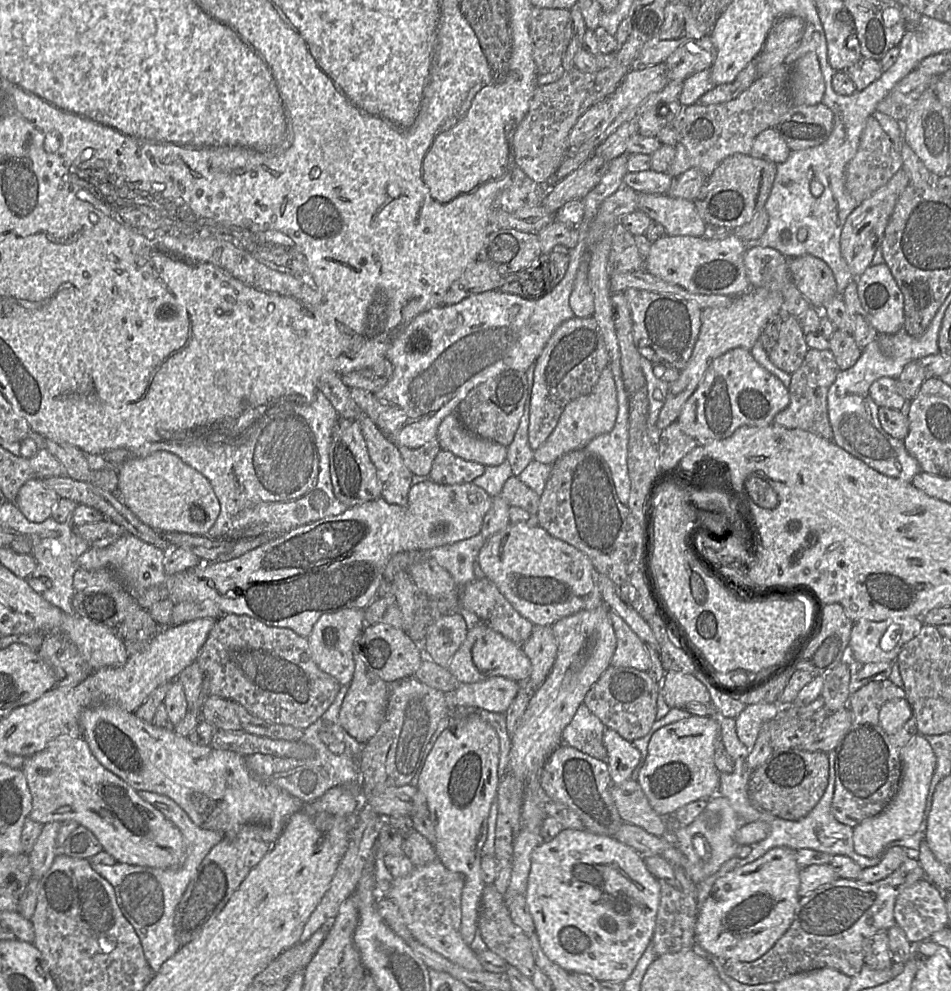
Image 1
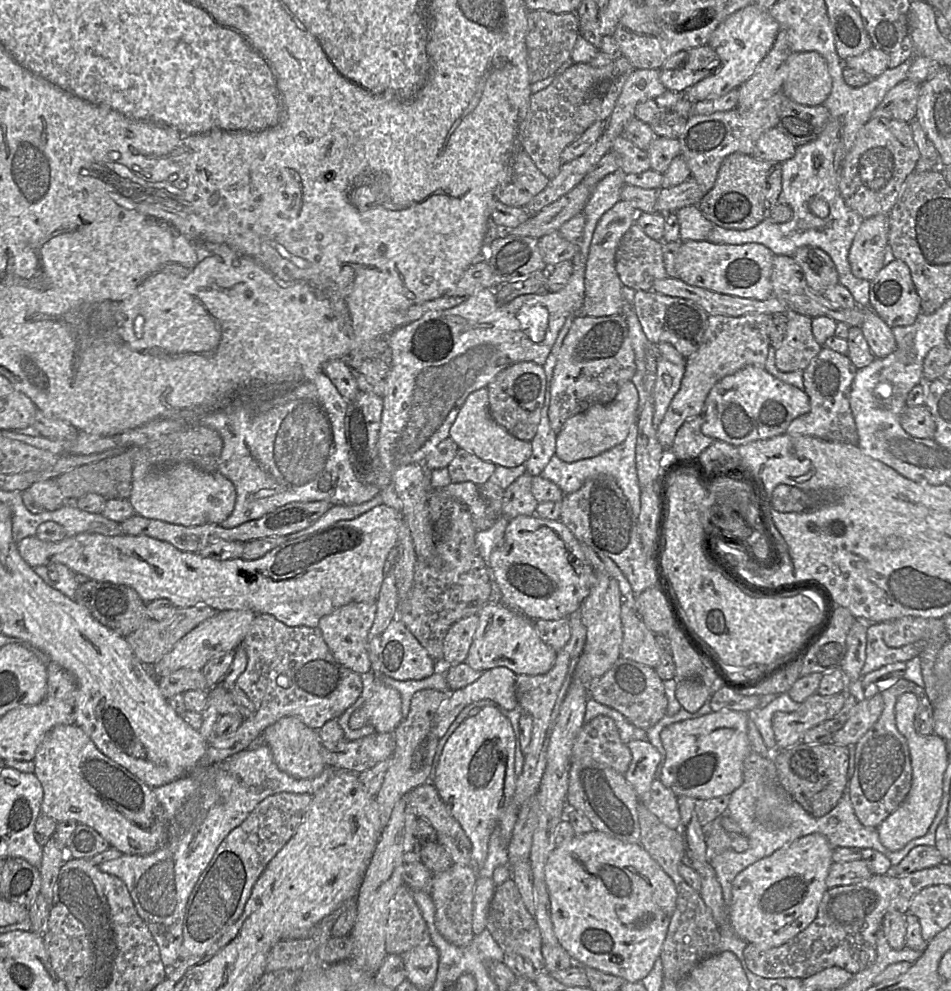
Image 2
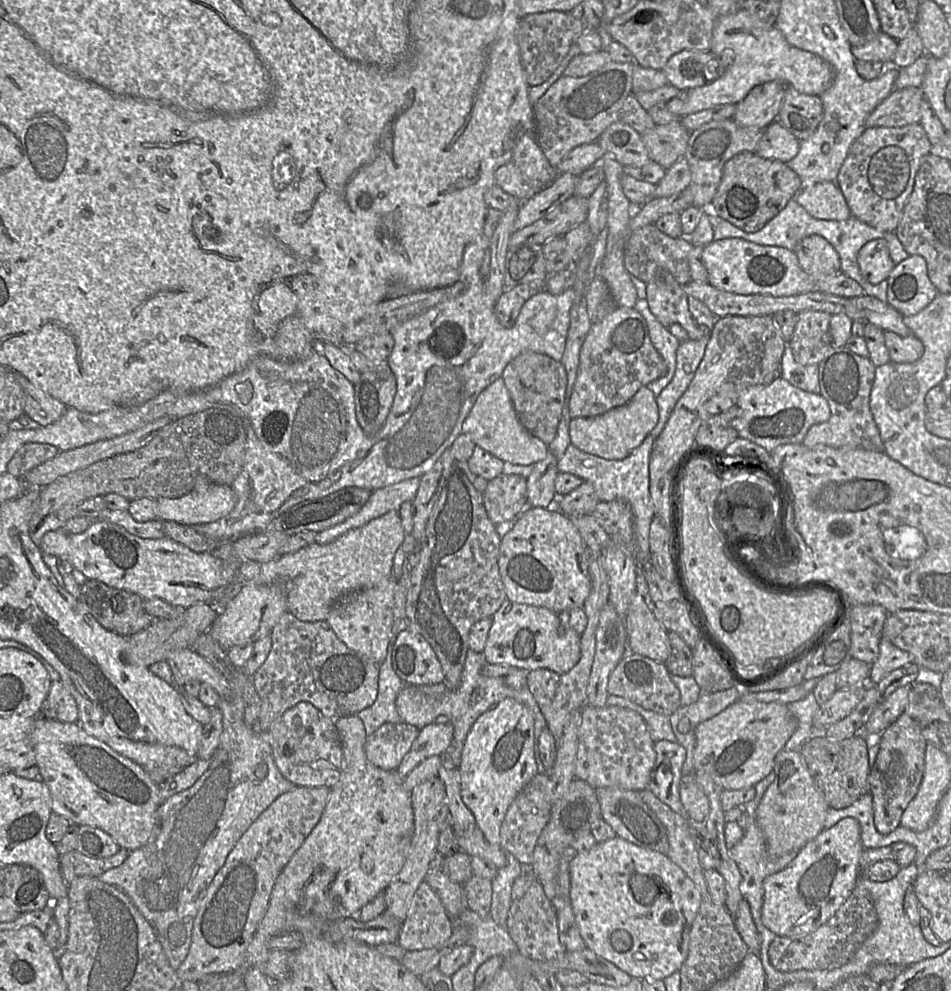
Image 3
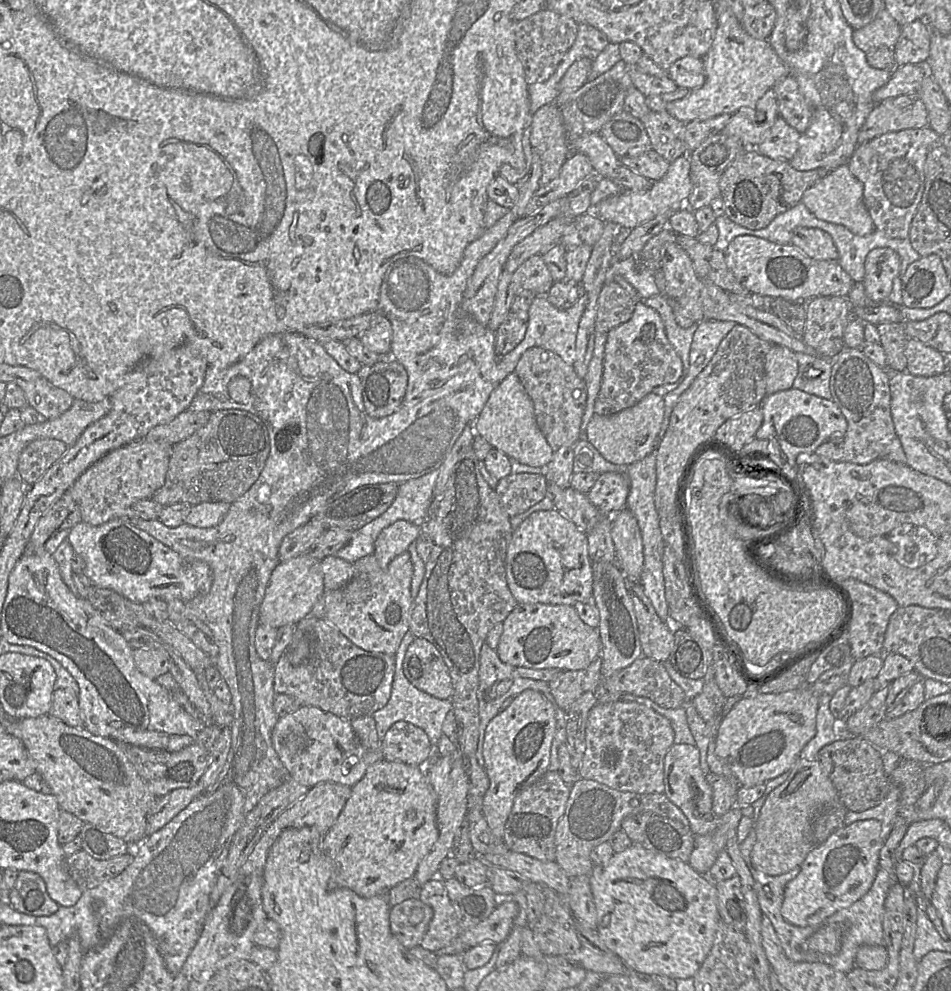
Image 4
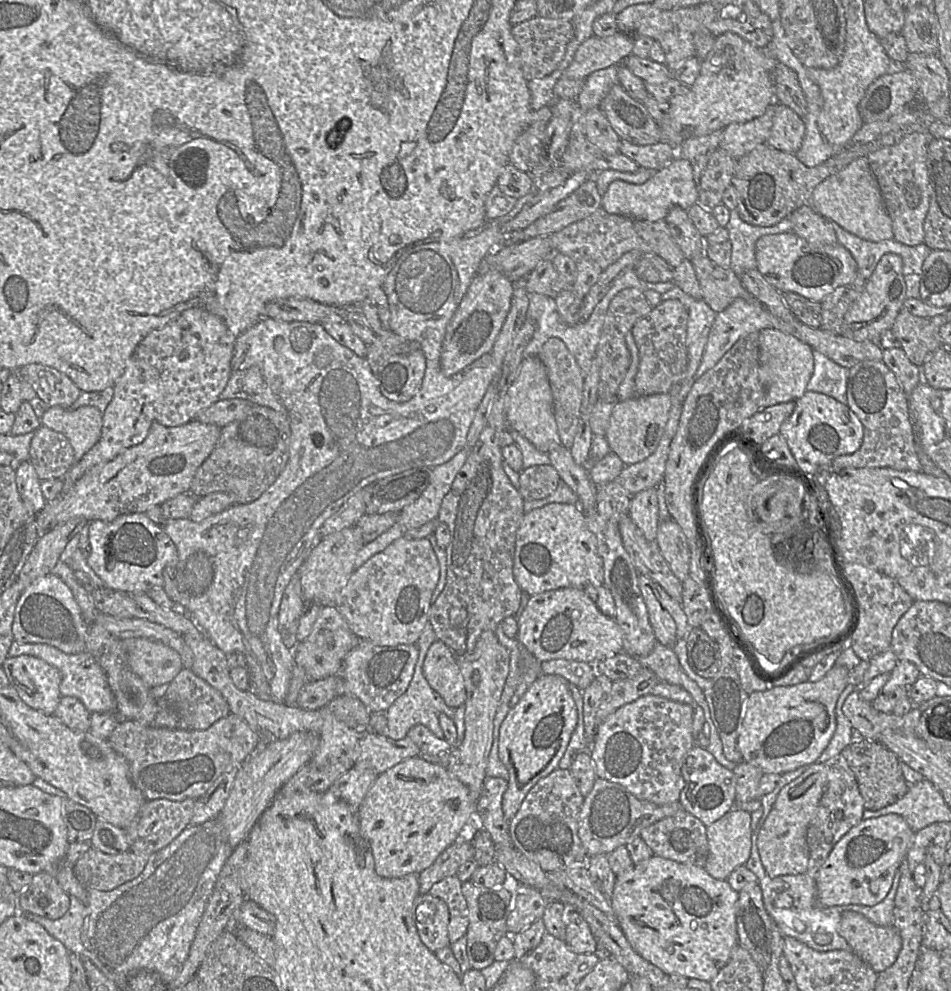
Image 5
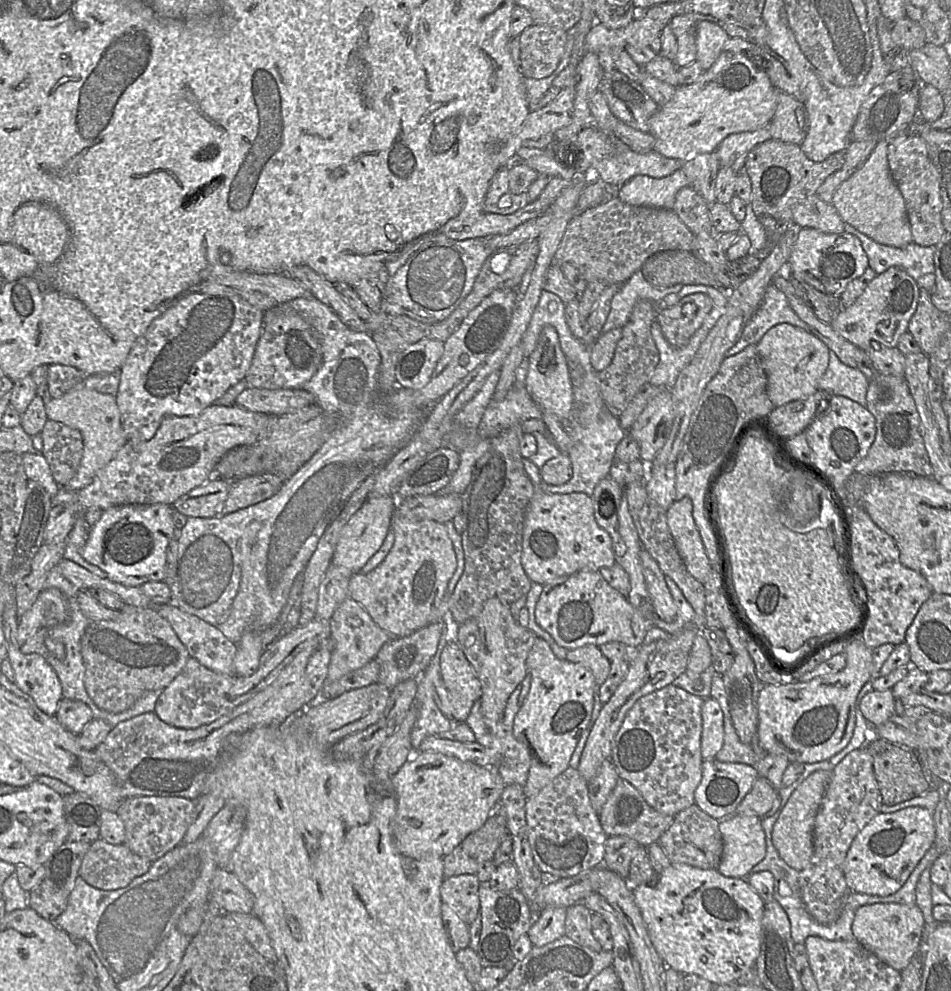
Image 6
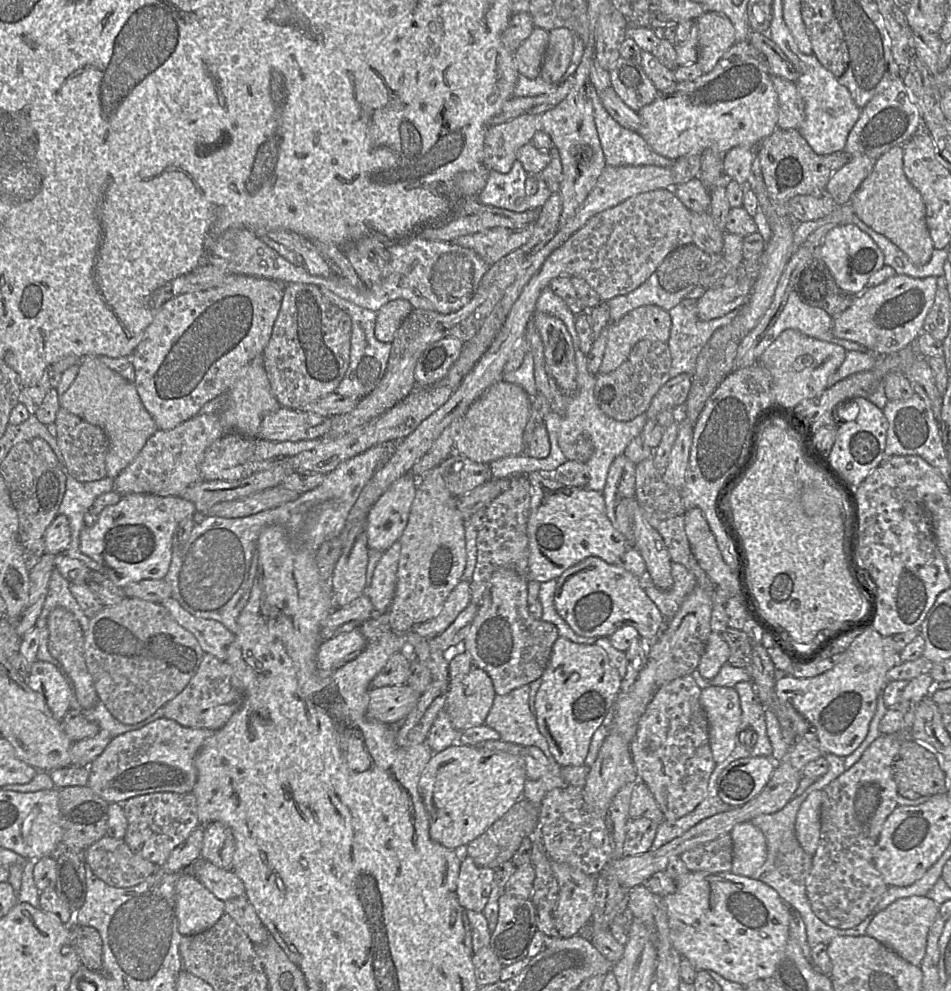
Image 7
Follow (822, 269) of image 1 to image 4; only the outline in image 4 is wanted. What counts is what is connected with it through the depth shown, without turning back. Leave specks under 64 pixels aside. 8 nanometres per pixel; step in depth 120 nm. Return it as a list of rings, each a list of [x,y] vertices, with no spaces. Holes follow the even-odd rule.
[[[797,227],[791,243],[816,260],[838,260],[838,250],[829,233],[819,228]]]

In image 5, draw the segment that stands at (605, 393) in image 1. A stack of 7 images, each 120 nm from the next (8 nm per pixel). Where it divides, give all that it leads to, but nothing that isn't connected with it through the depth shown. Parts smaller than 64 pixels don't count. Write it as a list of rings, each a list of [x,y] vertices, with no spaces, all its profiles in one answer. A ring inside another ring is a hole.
[[[669,393],[634,397],[616,402],[605,433],[610,451],[615,453],[625,465],[635,464],[646,459],[655,451],[661,440],[669,419],[670,408]]]

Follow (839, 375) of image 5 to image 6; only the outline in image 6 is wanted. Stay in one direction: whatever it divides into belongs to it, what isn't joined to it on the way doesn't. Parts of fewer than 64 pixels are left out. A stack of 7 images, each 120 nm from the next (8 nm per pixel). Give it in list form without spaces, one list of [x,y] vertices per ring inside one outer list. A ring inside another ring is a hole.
[[[831,352],[827,370],[818,381],[818,390],[847,397],[865,406],[869,382],[862,371],[844,364]]]

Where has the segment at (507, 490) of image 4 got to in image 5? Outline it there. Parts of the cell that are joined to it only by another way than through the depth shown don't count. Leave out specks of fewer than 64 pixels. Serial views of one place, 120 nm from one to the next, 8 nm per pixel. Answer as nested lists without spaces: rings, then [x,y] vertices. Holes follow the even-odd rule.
[[[541,464],[519,472],[518,490],[525,501],[542,499],[552,494],[561,482],[557,470]]]

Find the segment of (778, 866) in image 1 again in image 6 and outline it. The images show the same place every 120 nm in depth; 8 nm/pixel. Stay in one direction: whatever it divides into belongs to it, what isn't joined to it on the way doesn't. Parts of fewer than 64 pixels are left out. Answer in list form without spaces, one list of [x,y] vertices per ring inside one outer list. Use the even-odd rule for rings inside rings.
[[[919,806],[892,813],[879,813],[855,836],[844,861],[843,871],[852,893],[888,896],[907,881],[927,851],[934,846],[933,811]]]

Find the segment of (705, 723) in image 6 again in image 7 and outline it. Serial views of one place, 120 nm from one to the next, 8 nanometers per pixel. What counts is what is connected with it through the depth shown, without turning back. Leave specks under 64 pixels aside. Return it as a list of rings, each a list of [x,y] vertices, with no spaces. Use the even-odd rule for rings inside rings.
[[[709,686],[701,690],[700,701],[707,718],[712,756],[719,763],[737,745],[742,714],[739,695],[731,686]]]

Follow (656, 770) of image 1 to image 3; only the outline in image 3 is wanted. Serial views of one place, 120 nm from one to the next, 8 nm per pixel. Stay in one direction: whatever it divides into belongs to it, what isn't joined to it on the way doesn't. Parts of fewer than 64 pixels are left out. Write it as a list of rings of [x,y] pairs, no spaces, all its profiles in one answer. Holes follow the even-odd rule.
[[[738,700],[694,728],[694,770],[709,775],[721,790],[754,787],[773,771],[777,755],[797,728],[798,720],[790,713],[787,704]]]

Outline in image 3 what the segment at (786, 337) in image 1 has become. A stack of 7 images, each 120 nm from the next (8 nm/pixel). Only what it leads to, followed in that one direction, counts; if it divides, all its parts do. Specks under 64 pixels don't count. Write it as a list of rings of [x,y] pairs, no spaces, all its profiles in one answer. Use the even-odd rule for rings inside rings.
[[[806,310],[798,314],[798,320],[787,346],[792,350],[794,360],[801,366],[818,364],[832,349],[829,330],[831,315],[826,312]]]

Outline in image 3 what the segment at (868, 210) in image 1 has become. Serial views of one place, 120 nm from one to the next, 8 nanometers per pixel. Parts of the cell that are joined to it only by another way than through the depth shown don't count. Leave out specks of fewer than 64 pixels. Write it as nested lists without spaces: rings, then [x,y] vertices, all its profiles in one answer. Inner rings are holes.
[[[873,239],[859,250],[857,262],[863,278],[871,284],[886,281],[895,264],[885,239]]]

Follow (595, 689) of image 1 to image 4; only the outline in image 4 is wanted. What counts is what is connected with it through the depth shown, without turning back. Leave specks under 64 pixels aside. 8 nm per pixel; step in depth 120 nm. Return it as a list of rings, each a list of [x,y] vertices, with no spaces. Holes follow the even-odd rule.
[[[645,655],[612,676],[603,678],[601,687],[610,693],[644,696],[664,708],[675,709],[689,701],[664,664]]]

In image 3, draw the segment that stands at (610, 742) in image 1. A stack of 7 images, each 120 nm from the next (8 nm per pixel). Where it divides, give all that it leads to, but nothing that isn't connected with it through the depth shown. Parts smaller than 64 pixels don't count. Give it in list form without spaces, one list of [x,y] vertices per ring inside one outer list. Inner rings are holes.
[[[668,740],[655,742],[654,750],[656,761],[647,789],[673,811],[685,817],[680,797],[680,785],[684,777],[687,752],[680,744]]]

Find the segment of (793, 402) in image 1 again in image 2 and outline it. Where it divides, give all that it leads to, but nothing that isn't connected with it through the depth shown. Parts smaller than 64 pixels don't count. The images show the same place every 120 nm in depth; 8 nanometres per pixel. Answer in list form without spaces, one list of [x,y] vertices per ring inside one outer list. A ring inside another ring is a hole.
[[[823,347],[803,370],[803,391],[809,397],[810,410],[795,418],[786,433],[857,445],[858,433],[849,402],[850,389],[857,370],[847,355]]]

